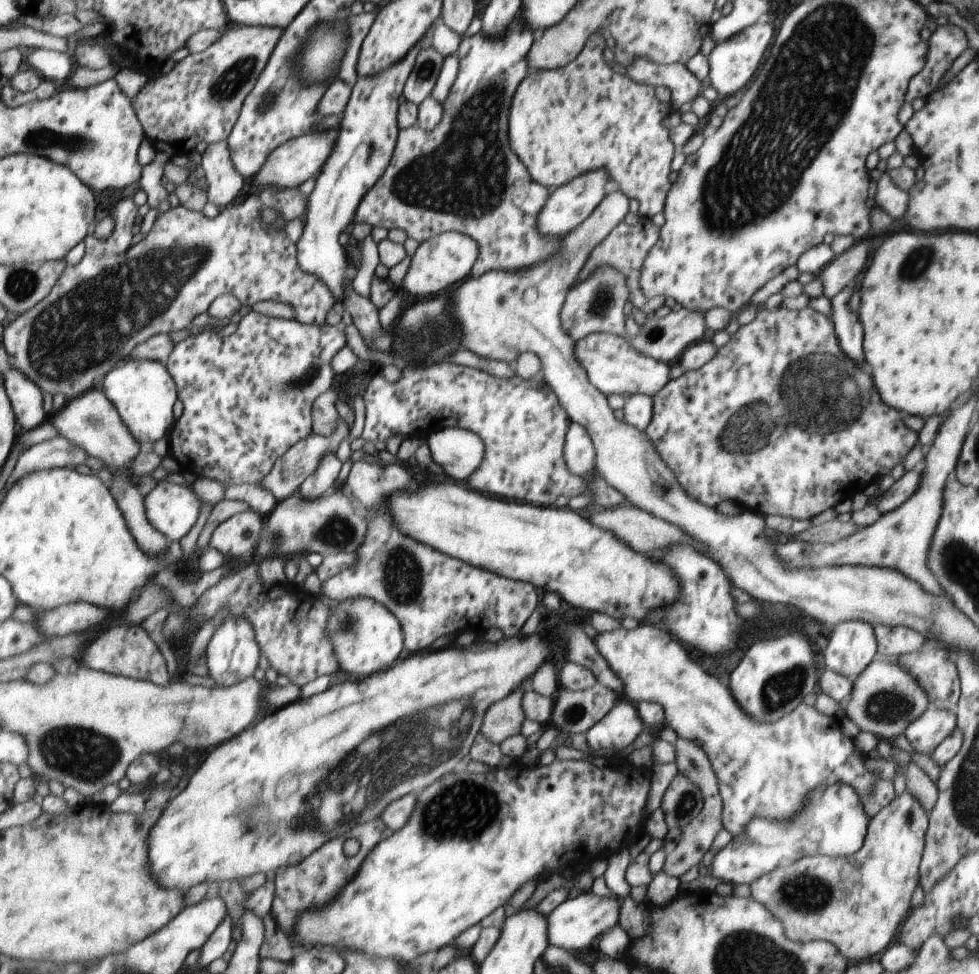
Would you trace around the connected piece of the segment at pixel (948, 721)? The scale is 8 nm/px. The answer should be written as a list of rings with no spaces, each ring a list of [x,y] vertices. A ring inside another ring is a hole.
[[[927,708],[917,720],[907,724],[903,732],[909,746],[916,754],[930,755],[935,747],[953,732],[956,726],[955,713]]]

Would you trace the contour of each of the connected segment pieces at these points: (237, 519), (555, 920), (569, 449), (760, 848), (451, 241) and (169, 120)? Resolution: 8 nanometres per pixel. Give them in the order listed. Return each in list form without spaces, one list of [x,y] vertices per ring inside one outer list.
[[[249,509],[222,522],[211,537],[210,547],[220,550],[228,561],[236,561],[255,552],[264,528],[265,517]]]
[[[591,892],[565,900],[546,916],[547,941],[566,951],[587,947],[594,938],[601,936],[603,932],[607,932],[611,926],[617,924],[621,902],[619,896],[615,894],[607,897],[595,896]]]
[[[571,423],[563,448],[565,468],[577,478],[587,477],[594,470],[594,445],[581,424]]]
[[[819,784],[807,794],[805,798],[805,806],[801,812],[795,812],[795,816],[791,816],[789,820],[765,820],[765,818],[757,818],[753,816],[750,824],[746,829],[733,836],[731,842],[726,844],[719,852],[712,856],[711,876],[736,886],[738,884],[754,883],[755,880],[769,874],[774,868],[783,865],[790,865],[796,860],[806,856],[827,856],[827,858],[843,858],[853,855],[862,847],[865,842],[866,831],[869,827],[869,817],[863,809],[862,802],[859,801],[858,793],[847,784]]]
[[[457,231],[442,232],[419,243],[410,256],[409,268],[400,282],[403,290],[415,298],[435,297],[450,291],[452,287],[467,279],[475,260],[478,259],[479,246],[470,236]]]
[[[229,23],[228,28],[221,33],[219,39],[204,51],[190,54],[176,62],[168,74],[157,74],[158,77],[147,83],[141,94],[132,100],[135,112],[138,113],[139,120],[144,126],[146,139],[156,151],[165,152],[170,157],[177,154],[191,157],[199,142],[209,145],[227,141],[242,114],[247,96],[254,90],[259,76],[265,70],[275,48],[278,47],[284,29]]]

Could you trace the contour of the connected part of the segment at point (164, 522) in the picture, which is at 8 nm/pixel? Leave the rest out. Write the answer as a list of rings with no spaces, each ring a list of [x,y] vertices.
[[[159,481],[146,496],[148,519],[171,543],[193,530],[203,505],[193,489],[168,481]]]

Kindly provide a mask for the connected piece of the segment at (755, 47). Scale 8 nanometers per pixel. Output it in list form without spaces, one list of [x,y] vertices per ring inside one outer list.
[[[753,23],[745,30],[737,31],[737,34],[733,34],[729,40],[725,40],[719,46],[713,47],[710,54],[706,57],[708,62],[706,84],[713,87],[719,100],[725,100],[727,94],[737,92],[739,88],[743,88],[749,82],[749,78],[753,76],[755,68],[759,66],[759,60],[761,60],[763,52],[771,44],[771,36],[773,36],[771,23]]]

